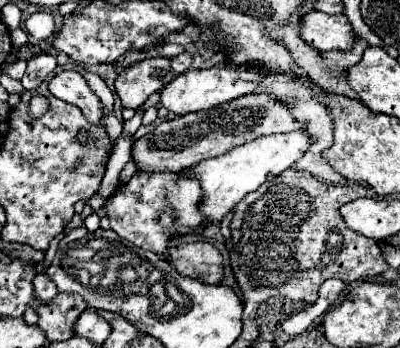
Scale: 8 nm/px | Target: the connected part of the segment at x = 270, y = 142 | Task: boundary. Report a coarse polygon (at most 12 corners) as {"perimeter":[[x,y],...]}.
{"perimeter":[[304,131],[264,135],[184,169],[202,187],[204,221],[218,225],[268,175],[310,147]]}

